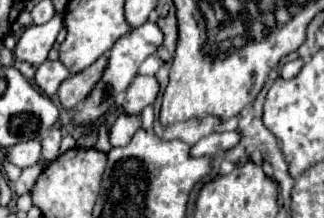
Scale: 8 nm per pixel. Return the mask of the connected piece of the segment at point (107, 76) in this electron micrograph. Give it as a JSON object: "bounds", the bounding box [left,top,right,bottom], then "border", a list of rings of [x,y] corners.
{"bounds":[74,20,164,126],"border":[[[148,20],[144,22],[142,26],[138,28],[132,28],[128,34],[124,34],[122,38],[118,38],[118,42],[112,46],[110,50],[110,60],[108,60],[108,66],[100,78],[100,82],[94,86],[92,94],[80,102],[80,106],[76,106],[76,116],[74,116],[74,124],[86,124],[86,126],[92,126],[98,122],[98,118],[102,118],[104,114],[108,114],[110,110],[114,110],[114,104],[116,104],[116,96],[120,92],[124,92],[128,88],[128,84],[134,80],[134,76],[138,74],[138,66],[142,64],[142,60],[150,54],[154,54],[158,50],[158,46],[162,44],[164,40],[164,34],[160,30],[160,26],[156,26],[154,20]]]}

